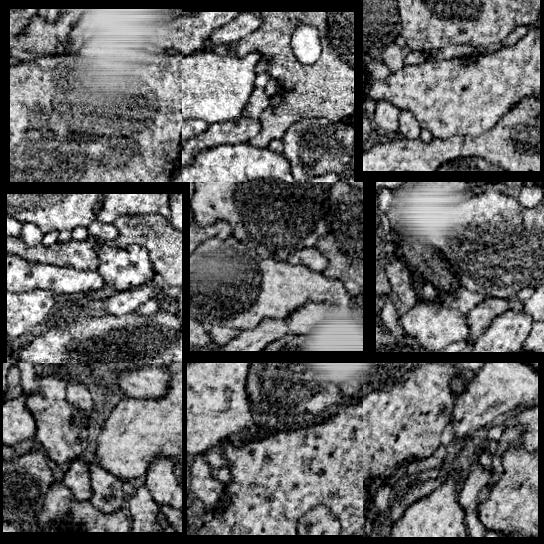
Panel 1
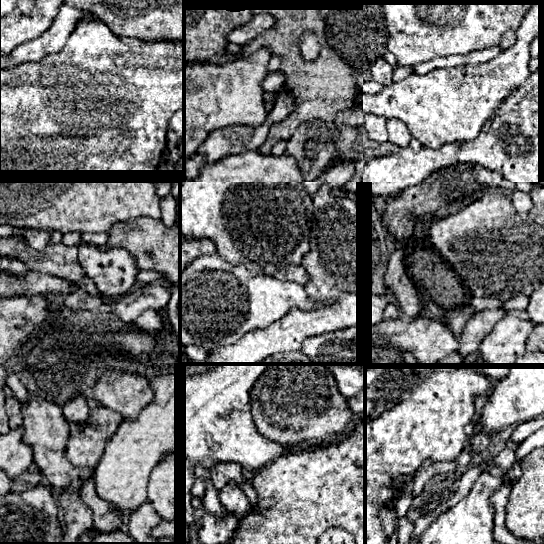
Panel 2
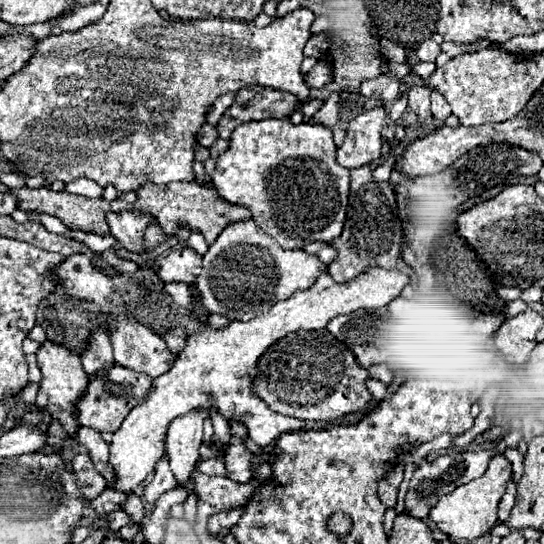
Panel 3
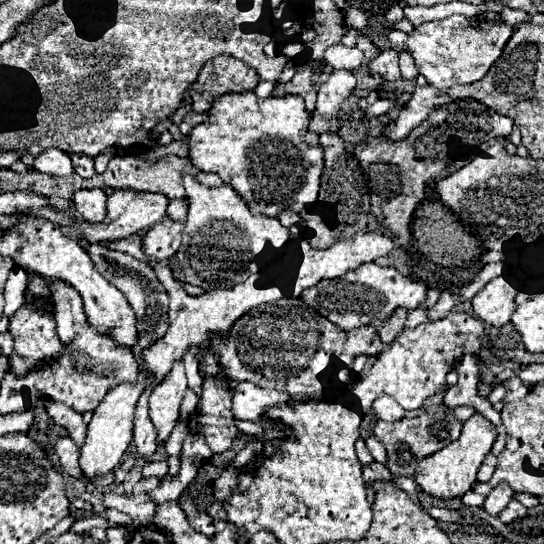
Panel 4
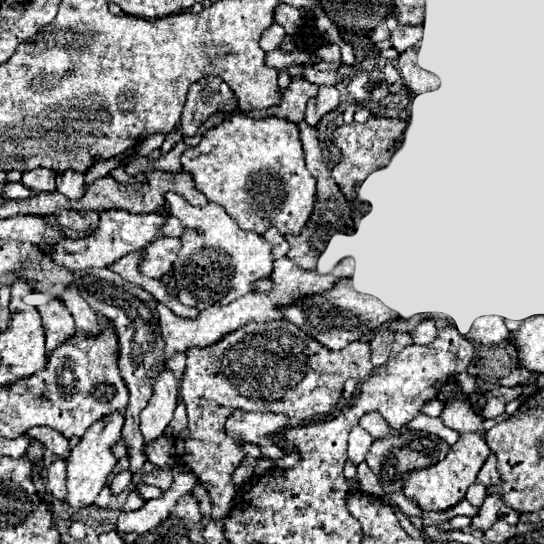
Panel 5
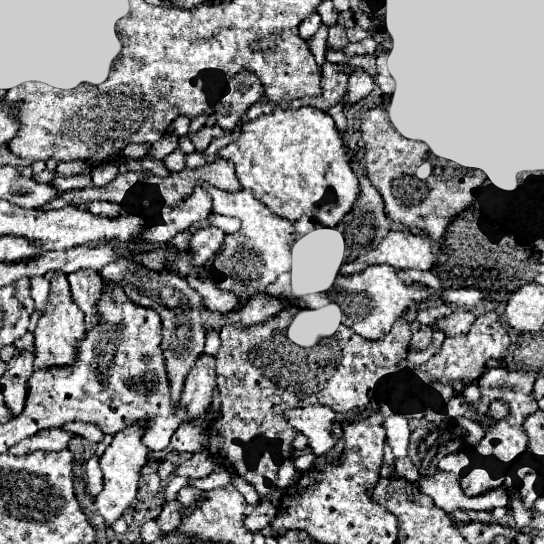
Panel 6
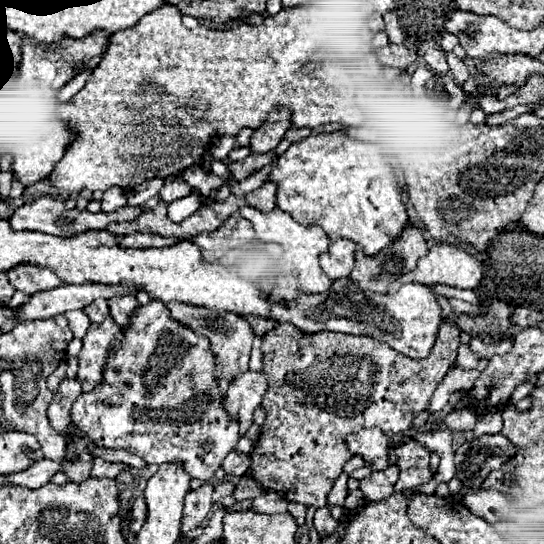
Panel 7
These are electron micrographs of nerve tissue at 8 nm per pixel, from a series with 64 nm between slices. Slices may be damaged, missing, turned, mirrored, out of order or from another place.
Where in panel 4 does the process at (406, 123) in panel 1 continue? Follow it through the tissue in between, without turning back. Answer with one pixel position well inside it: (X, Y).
(408, 68)

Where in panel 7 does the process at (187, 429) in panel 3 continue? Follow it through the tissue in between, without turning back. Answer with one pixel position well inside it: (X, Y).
(244, 395)

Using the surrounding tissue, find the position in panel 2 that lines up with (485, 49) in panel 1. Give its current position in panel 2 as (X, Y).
(471, 60)

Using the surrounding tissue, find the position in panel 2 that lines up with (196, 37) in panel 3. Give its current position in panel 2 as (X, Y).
(157, 57)

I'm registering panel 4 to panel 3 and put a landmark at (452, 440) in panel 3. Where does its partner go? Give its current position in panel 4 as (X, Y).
(431, 407)

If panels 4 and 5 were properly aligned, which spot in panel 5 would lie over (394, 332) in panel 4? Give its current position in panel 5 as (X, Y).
(382, 355)

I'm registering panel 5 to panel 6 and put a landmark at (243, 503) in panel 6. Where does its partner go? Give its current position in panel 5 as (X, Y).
(205, 510)

